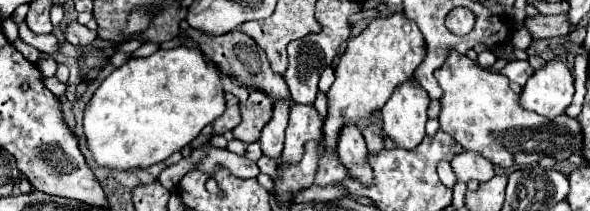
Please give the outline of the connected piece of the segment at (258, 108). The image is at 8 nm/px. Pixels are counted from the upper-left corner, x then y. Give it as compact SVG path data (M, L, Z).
M219 71L219 77L225 93L233 93L239 99L241 123L233 129L235 139L243 143L255 143L261 135L261 129L273 115L273 97L261 89L241 85L239 81L231 79L231 75L227 73Z

